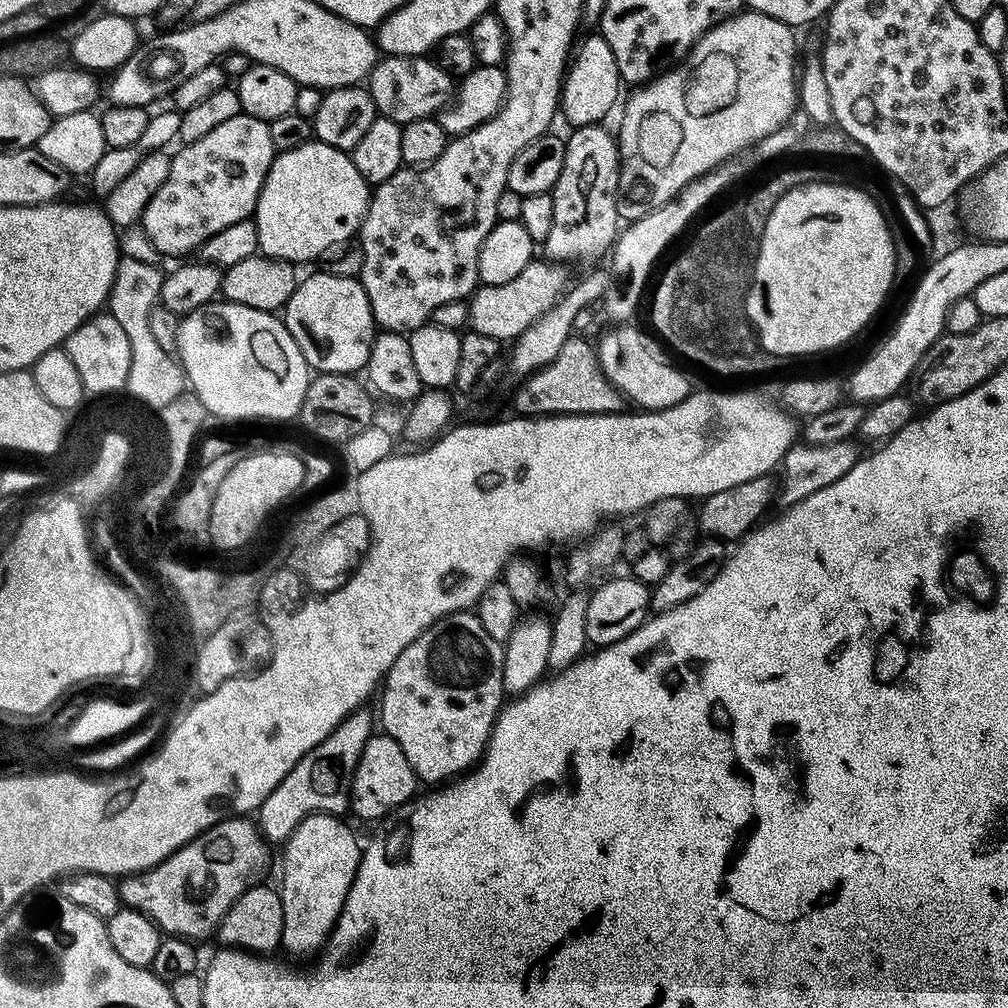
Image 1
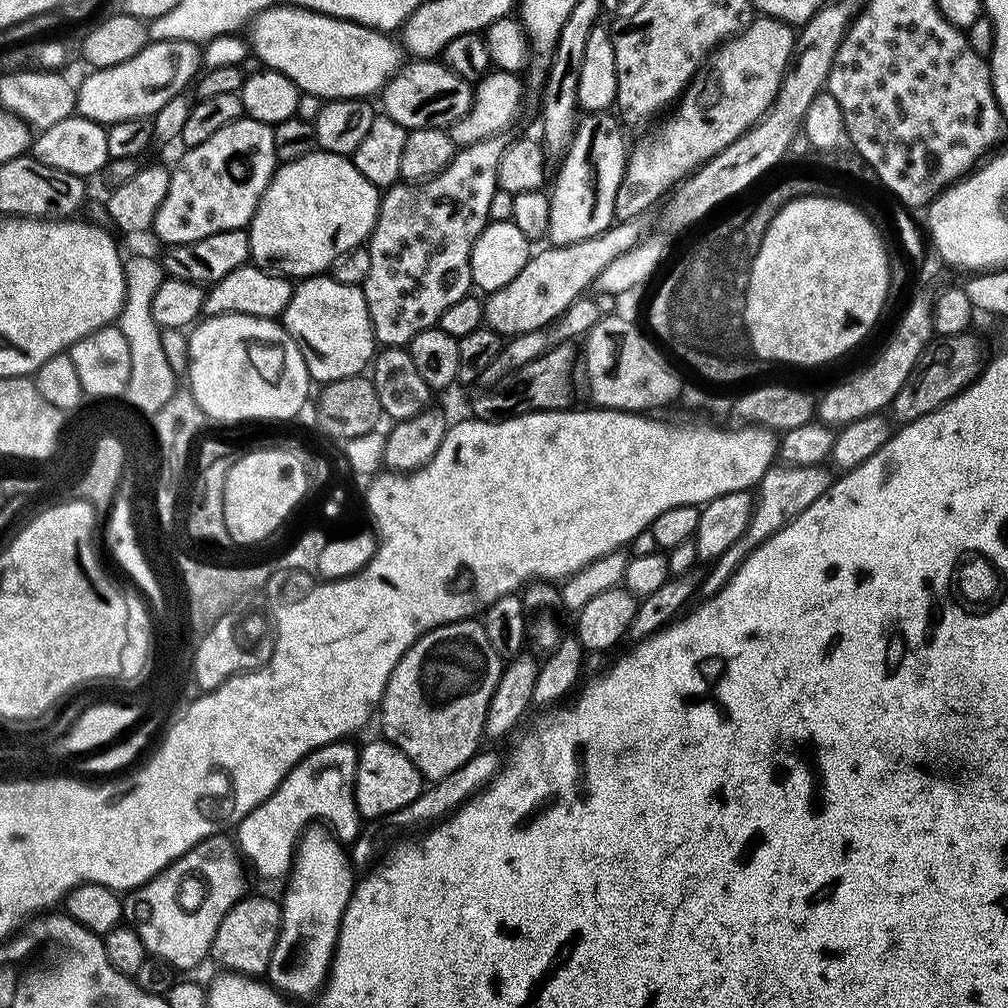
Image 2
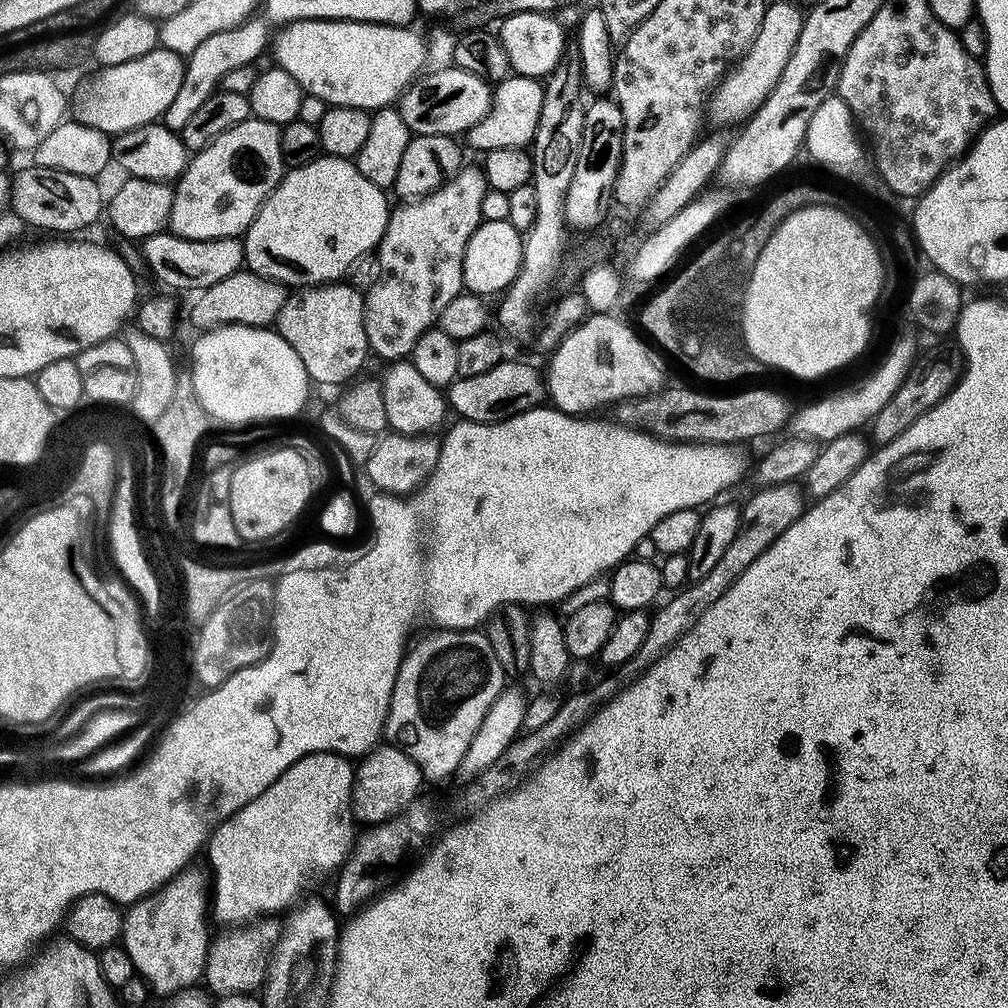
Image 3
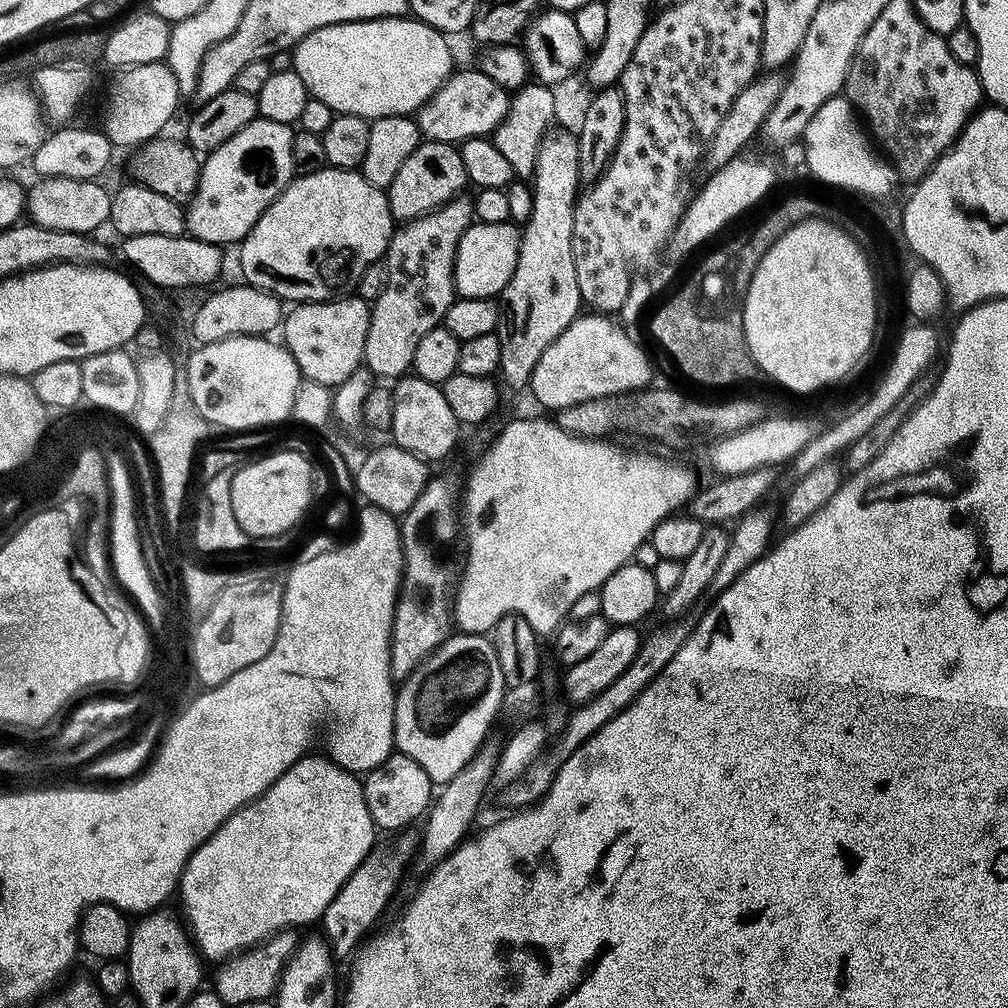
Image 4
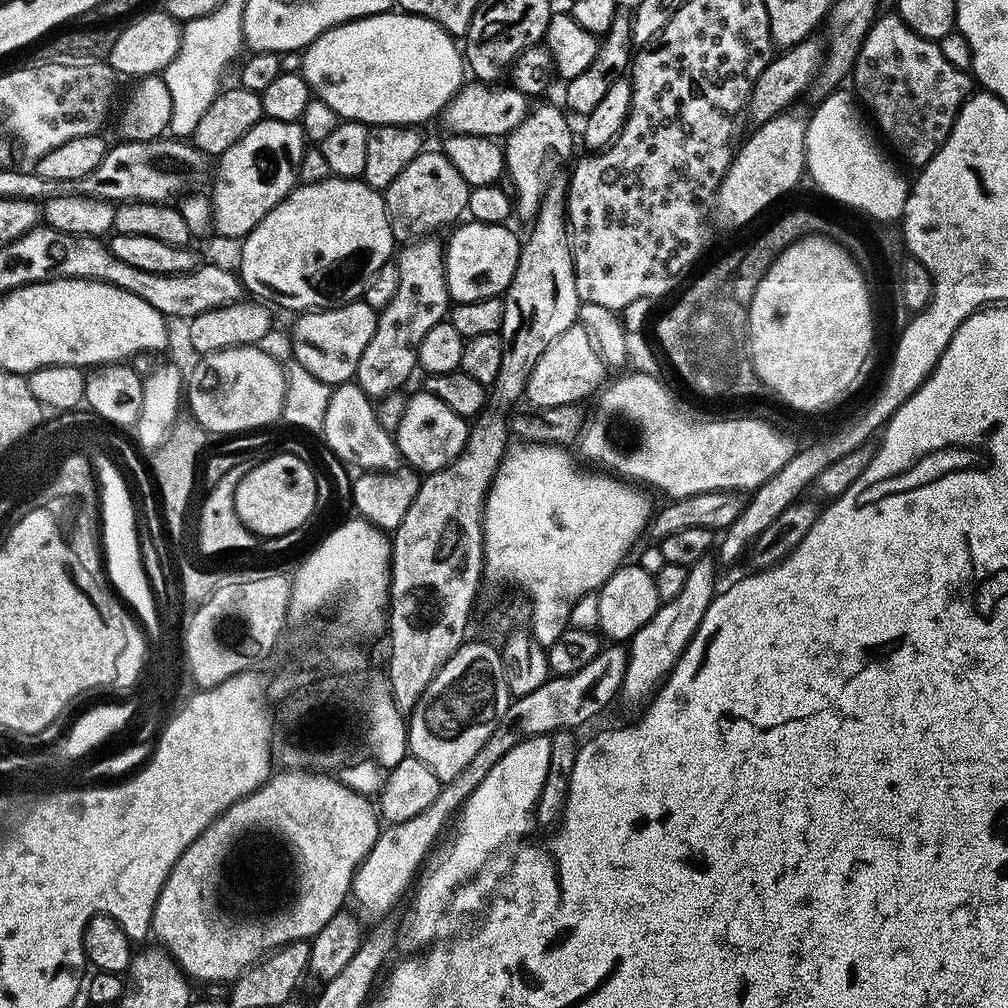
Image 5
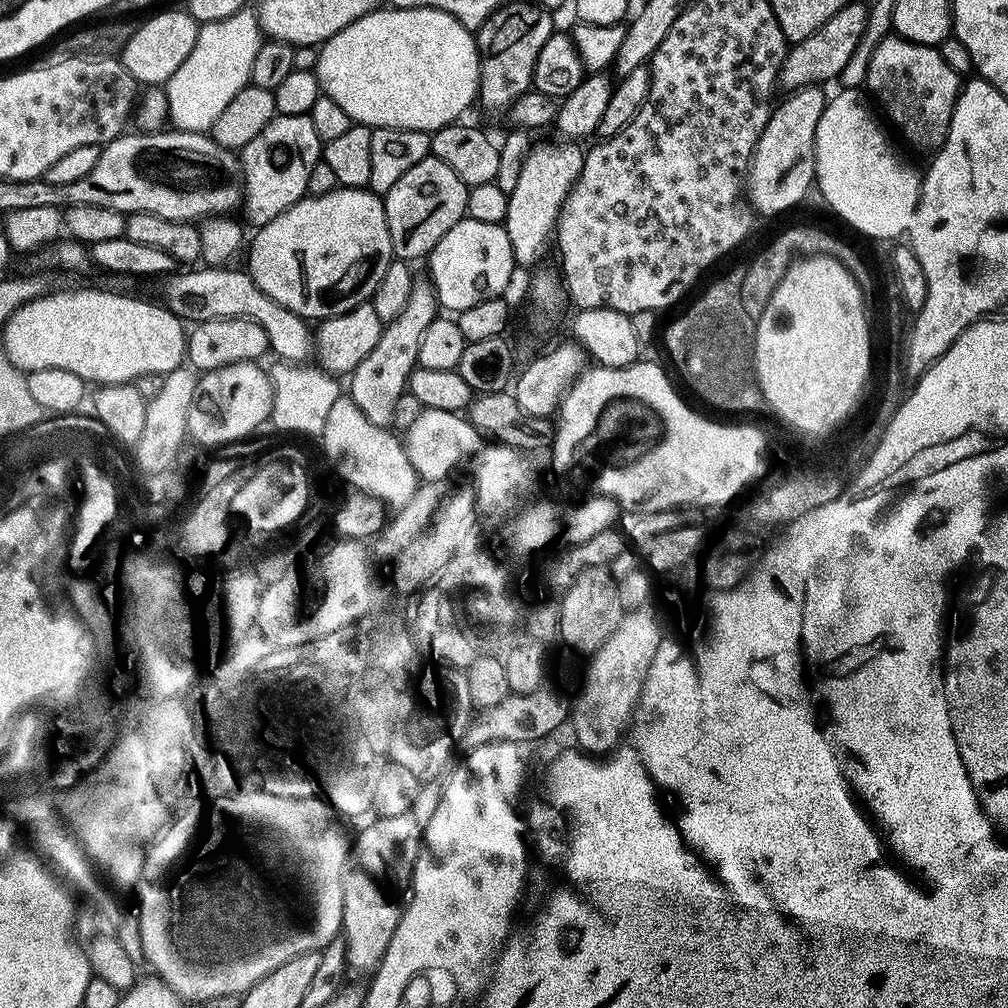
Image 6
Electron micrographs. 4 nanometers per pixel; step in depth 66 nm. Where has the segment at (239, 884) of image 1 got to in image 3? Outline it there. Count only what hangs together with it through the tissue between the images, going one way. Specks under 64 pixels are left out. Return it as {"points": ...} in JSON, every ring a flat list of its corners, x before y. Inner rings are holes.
{"points":[[189,866,184,871,173,876,168,883,163,884,151,896,144,896,140,900,127,905,124,912,124,935,122,946,127,949,130,958,136,966,136,971,143,977,145,983,153,993,161,998,167,998,181,992,184,988,191,988,201,983,206,958,208,957,208,922,210,923,210,876,197,866]]}

